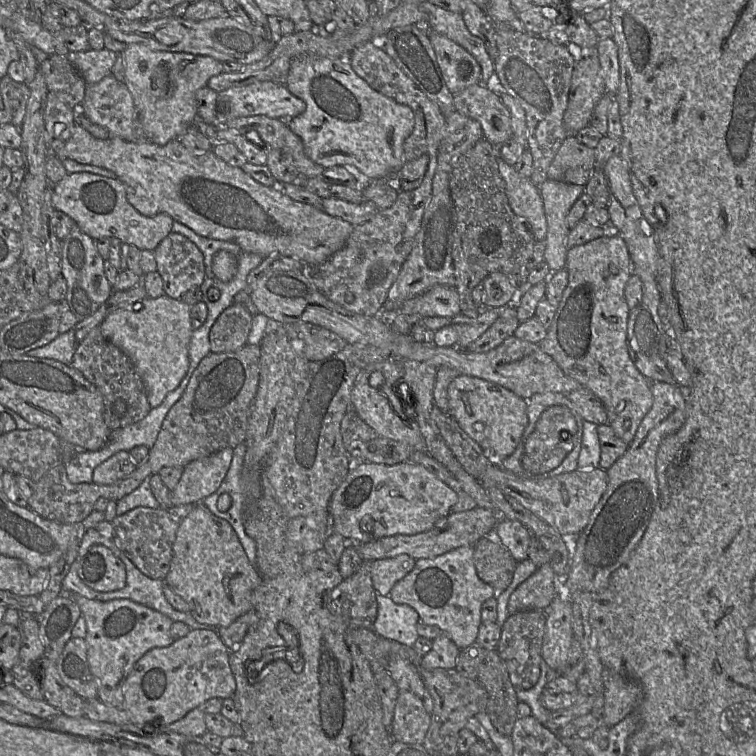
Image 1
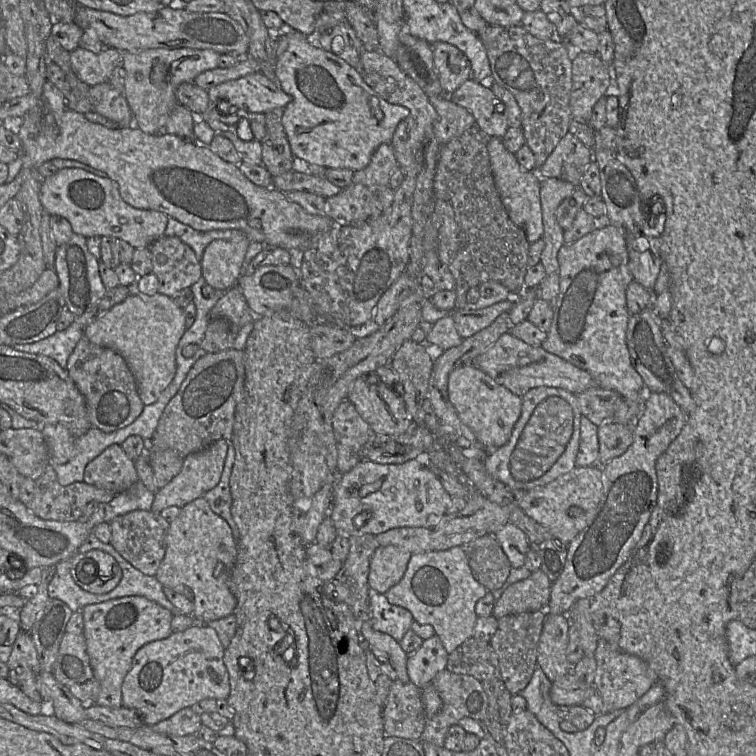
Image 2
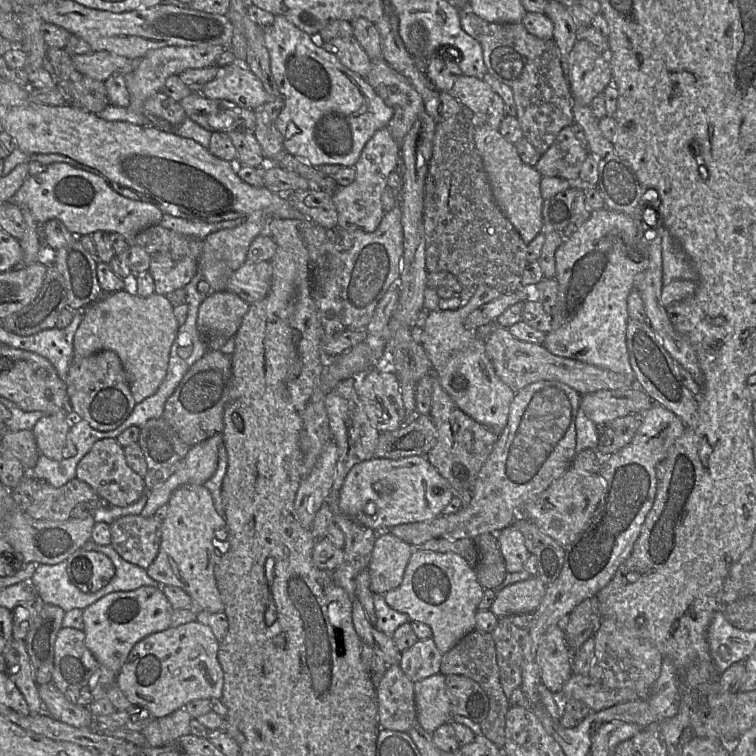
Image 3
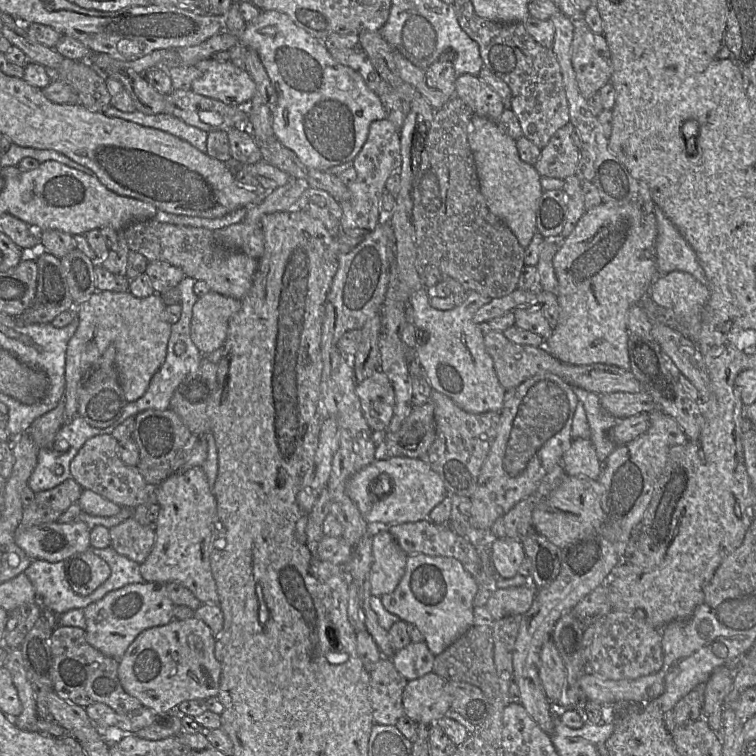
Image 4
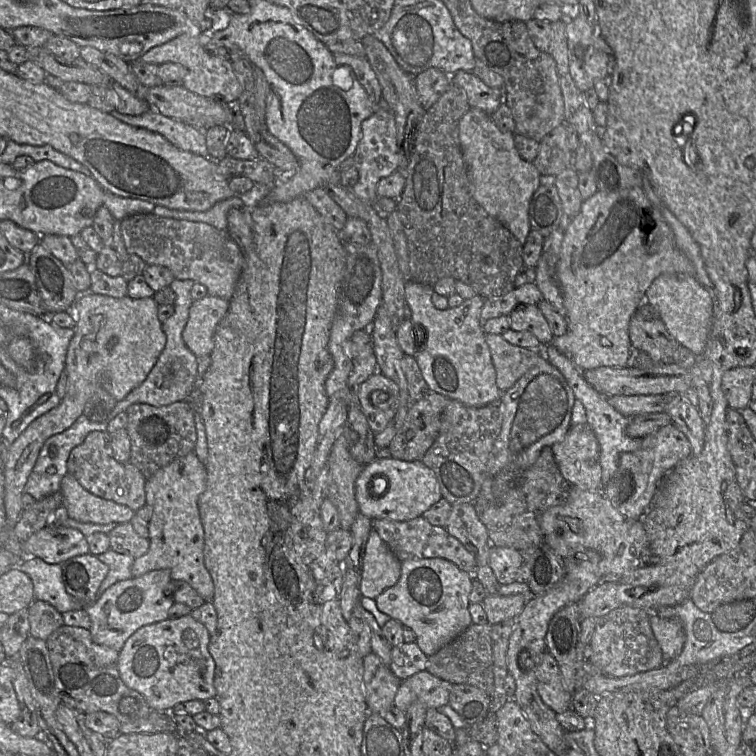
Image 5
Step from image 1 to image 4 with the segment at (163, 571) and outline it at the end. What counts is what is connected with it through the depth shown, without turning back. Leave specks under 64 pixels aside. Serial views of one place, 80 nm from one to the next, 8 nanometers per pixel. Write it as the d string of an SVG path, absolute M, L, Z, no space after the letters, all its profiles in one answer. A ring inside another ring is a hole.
M133 517L109 529L111 547L119 554L142 564L155 543L153 525L140 525Z

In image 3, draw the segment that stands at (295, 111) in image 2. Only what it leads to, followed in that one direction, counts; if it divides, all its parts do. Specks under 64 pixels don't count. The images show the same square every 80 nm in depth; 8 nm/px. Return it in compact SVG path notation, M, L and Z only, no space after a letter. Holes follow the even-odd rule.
M275 16L274 22L263 27L263 31L270 55L271 72L279 93L284 98L284 107L276 120L284 149L301 162L307 162L314 167L328 164L354 167L374 133L388 126L394 114L393 108L384 103L365 78L345 67L334 54L317 46L310 35L284 16Z

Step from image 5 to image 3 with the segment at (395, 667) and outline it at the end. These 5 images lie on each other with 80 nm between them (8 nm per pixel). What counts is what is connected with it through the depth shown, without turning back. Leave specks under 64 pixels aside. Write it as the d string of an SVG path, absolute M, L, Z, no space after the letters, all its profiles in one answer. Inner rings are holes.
M432 638L418 640L401 653L400 667L413 683L440 673L442 654Z

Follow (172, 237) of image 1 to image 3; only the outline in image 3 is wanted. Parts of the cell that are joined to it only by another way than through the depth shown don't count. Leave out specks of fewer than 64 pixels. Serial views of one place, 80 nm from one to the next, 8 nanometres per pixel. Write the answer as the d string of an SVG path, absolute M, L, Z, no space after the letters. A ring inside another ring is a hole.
M161 253L150 255L148 273L154 280L154 292L160 295L184 288L198 273L198 261L191 257L175 260Z

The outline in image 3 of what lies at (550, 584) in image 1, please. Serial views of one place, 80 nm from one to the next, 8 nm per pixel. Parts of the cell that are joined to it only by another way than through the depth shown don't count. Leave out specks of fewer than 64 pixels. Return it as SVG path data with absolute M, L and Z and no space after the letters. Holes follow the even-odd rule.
M537 576L516 582L496 592L490 610L498 618L533 613L540 605L547 585Z

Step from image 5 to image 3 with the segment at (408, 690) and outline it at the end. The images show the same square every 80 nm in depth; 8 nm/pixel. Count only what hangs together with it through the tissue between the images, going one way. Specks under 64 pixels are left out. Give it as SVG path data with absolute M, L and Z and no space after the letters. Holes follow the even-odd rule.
M438 673L415 682L414 695L417 722L428 733L451 722L451 704L443 674Z

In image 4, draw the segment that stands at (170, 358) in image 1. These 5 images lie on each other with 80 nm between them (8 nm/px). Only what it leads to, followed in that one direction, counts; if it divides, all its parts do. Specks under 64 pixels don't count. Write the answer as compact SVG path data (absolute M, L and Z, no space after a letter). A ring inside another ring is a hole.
M96 291L86 301L75 305L75 316L79 325L69 340L66 350L64 416L65 423L78 416L78 396L90 369L100 359L109 346L115 348L115 367L119 383L128 402L136 401L146 392L150 380L165 361L167 344L171 334L171 324L165 320L166 305L159 294L137 298L129 291Z

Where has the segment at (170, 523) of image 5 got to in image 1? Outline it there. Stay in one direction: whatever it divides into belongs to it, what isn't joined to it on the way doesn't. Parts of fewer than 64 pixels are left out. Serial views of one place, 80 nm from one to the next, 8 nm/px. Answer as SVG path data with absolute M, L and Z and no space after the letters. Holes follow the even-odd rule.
M202 502L179 524L170 570L164 579L190 607L194 619L206 625L227 627L253 610L252 595L261 576L250 563L232 526L215 516Z

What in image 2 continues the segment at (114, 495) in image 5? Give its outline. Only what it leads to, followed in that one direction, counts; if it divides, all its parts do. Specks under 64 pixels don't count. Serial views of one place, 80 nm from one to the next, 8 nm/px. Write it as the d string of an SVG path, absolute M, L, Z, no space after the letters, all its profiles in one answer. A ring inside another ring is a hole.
M112 444L87 464L83 481L120 494L140 479L134 461L127 456L121 445Z

